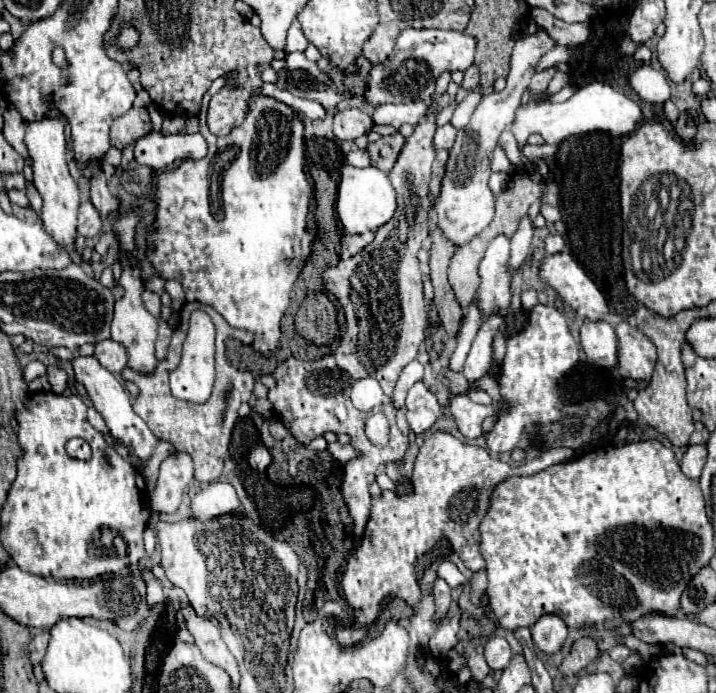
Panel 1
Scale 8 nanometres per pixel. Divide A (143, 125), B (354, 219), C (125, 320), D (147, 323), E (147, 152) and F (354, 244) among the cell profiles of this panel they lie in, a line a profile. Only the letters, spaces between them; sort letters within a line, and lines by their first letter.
A
B
C D
E
F

